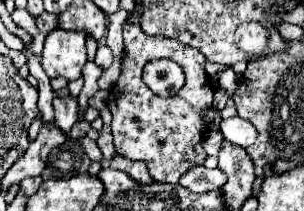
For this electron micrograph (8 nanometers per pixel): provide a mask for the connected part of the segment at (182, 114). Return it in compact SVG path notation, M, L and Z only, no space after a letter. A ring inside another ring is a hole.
M125 22L123 26L123 42L127 58L123 62L121 76L107 98L107 106L113 114L111 128L115 150L129 160L143 160L153 180L177 184L185 172L189 172L197 164L203 164L203 160L207 158L201 146L209 128L203 114L205 110L213 108L213 84L205 72L207 58L199 48L171 40L167 36L147 36L141 26L129 22ZM155 58L175 60L185 72L185 86L171 98L159 98L147 88L141 78L145 64Z

